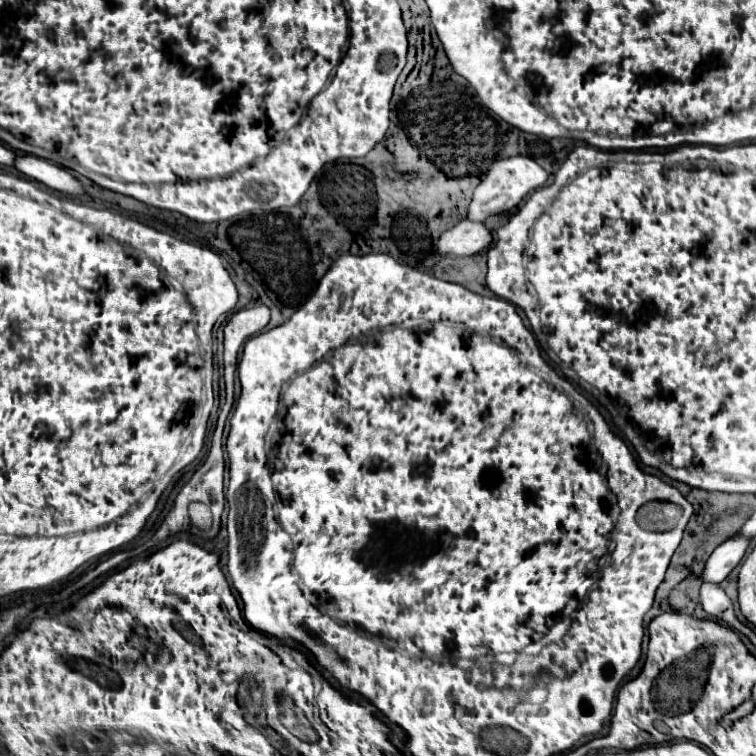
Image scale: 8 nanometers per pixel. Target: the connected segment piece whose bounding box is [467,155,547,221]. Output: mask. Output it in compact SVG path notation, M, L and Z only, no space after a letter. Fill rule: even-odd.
M519 155L519 157L505 157L505 159L497 159L493 162L491 168L486 172L486 177L477 185L475 193L473 193L473 201L469 205L469 211L467 211L467 219L471 221L485 221L487 217L491 215L497 215L497 213L503 213L503 211L509 211L513 209L515 205L521 203L521 199L543 187L547 181L547 173L541 165L535 163L535 159L531 157L525 157L525 155Z

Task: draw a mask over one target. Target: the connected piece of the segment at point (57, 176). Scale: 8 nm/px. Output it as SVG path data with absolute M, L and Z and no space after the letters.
M19 155L15 159L15 167L21 173L45 183L51 189L57 189L57 191L63 191L63 193L71 193L71 195L83 193L83 187L81 187L81 183L75 177L71 177L65 169L61 169L61 167L41 159L41 157Z

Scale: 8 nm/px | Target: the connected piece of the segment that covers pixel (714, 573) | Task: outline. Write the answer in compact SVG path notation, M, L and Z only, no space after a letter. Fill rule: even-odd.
M731 537L707 557L705 567L701 571L701 581L703 583L721 583L733 567L737 567L747 551L749 539L745 537Z

